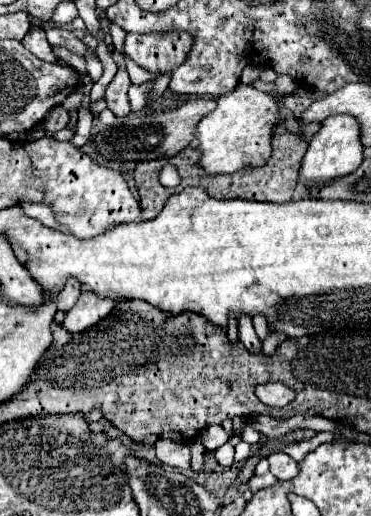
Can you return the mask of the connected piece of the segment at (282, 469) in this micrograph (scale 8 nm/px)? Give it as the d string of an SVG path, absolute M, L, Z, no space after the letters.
M283 451L271 453L271 455L267 457L267 461L269 461L269 465L271 465L269 471L271 471L277 479L281 479L281 481L291 481L293 477L299 475L299 463L297 463L293 457L289 457L287 453L283 453Z

